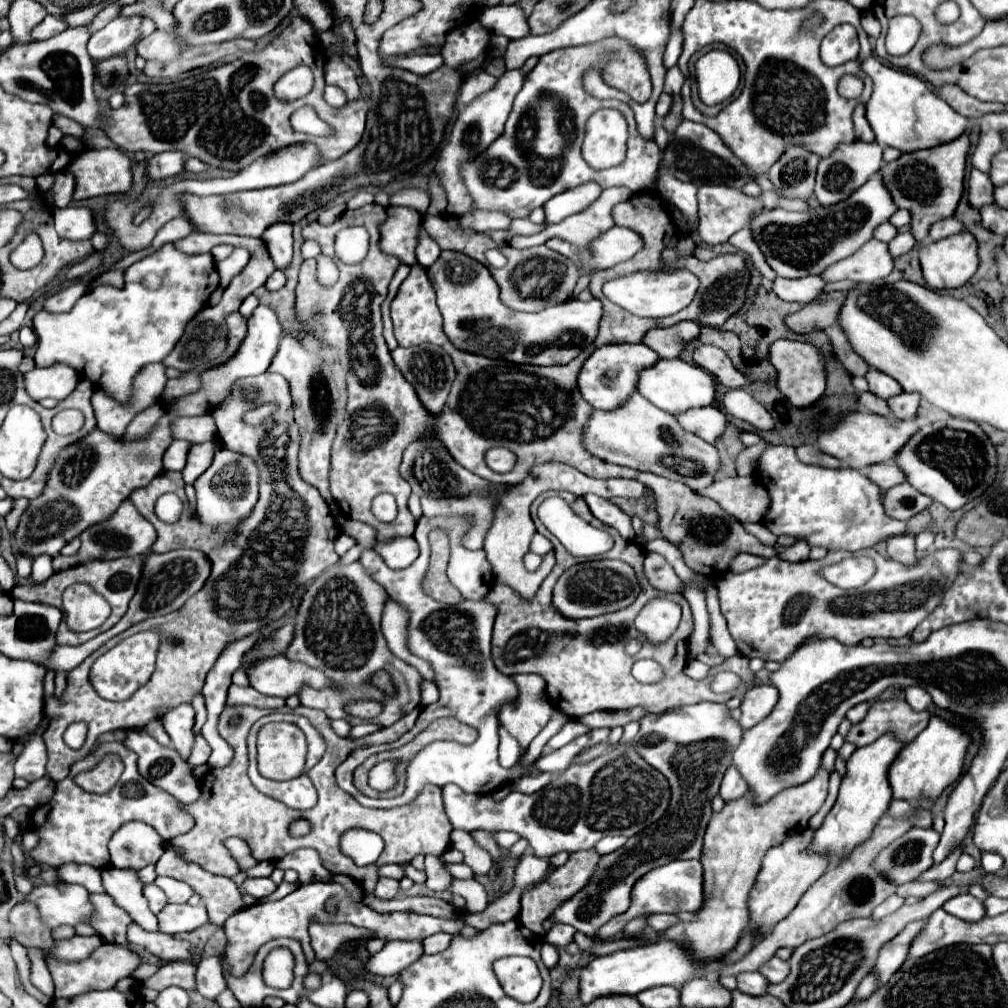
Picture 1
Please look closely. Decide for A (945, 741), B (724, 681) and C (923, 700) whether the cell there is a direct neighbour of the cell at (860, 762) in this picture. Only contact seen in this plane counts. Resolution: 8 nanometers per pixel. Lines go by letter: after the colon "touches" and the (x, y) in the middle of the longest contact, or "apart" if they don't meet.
A: touches (889, 769)
B: apart
C: apart

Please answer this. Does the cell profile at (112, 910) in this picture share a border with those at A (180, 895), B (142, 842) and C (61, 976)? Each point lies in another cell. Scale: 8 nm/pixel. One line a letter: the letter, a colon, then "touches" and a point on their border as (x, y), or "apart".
A: apart
B: apart
C: touches (117, 944)

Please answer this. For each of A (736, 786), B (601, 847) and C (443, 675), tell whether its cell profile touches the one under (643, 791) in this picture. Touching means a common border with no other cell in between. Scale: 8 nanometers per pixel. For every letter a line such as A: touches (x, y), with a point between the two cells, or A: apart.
A: apart
B: touches (606, 836)
C: touches (464, 790)

